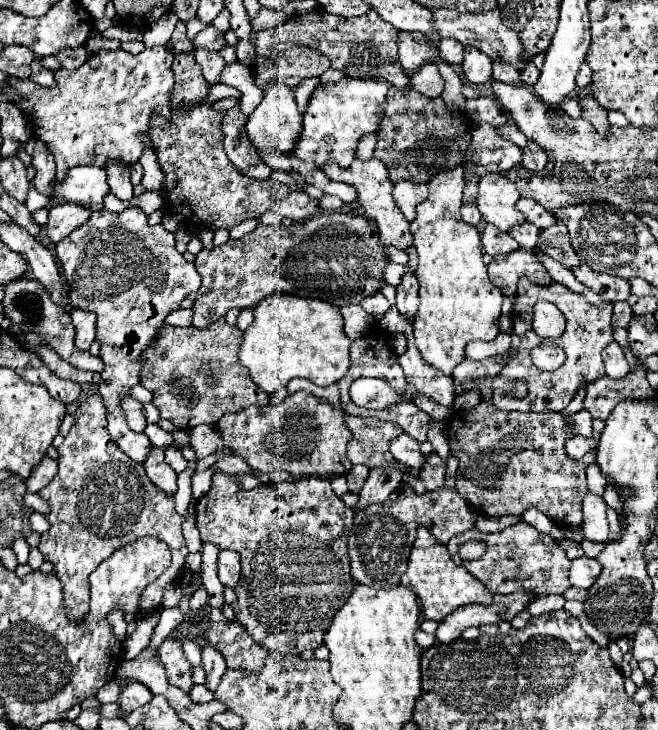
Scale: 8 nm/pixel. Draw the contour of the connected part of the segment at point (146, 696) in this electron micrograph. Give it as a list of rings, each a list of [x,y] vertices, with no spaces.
[[[128,682],[124,688],[122,688],[122,694],[120,694],[120,710],[130,714],[134,712],[136,708],[148,704],[152,700],[152,692],[146,688],[146,686],[140,686],[140,682]]]

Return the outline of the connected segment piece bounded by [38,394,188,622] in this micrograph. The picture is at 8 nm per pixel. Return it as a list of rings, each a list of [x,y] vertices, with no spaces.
[[[92,394],[84,402],[80,402],[78,410],[74,412],[74,418],[76,418],[76,422],[74,422],[72,430],[66,434],[62,446],[58,448],[58,474],[52,478],[52,482],[44,490],[38,492],[52,508],[52,512],[46,516],[50,522],[50,530],[46,534],[42,534],[38,550],[44,554],[44,560],[52,562],[54,574],[62,582],[66,614],[68,614],[70,622],[82,622],[84,620],[84,616],[88,614],[88,606],[90,606],[88,576],[114,550],[118,550],[120,546],[134,542],[136,538],[142,538],[142,536],[158,536],[160,540],[168,542],[170,552],[172,552],[172,564],[166,570],[166,574],[162,574],[158,580],[154,580],[144,590],[144,594],[140,596],[140,610],[158,608],[160,600],[162,600],[164,586],[168,582],[178,580],[178,576],[184,568],[184,560],[188,556],[186,540],[182,536],[184,518],[174,510],[174,500],[170,496],[162,494],[162,490],[158,490],[156,486],[152,486],[152,482],[148,480],[148,476],[144,472],[144,466],[140,466],[138,462],[132,462],[132,458],[128,458],[116,446],[116,442],[112,442],[108,428],[106,428],[108,426],[106,406],[104,406],[104,400],[100,398],[100,394]]]

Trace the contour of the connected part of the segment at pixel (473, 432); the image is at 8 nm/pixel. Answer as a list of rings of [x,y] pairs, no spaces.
[[[484,396],[484,402],[470,410],[458,410],[448,426],[446,434],[450,438],[450,450],[454,456],[458,456],[460,466],[456,474],[456,490],[458,494],[472,504],[474,508],[480,508],[478,512],[486,516],[518,516],[528,508],[538,508],[542,514],[546,514],[550,520],[562,524],[562,526],[580,526],[582,524],[582,498],[588,492],[586,486],[586,468],[592,458],[574,460],[566,454],[564,442],[574,436],[574,432],[568,428],[568,416],[560,412],[506,412],[496,408],[488,396]]]

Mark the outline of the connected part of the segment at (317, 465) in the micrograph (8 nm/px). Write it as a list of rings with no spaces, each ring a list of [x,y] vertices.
[[[296,392],[274,406],[248,406],[236,414],[224,414],[216,426],[224,446],[236,450],[236,454],[246,458],[248,466],[258,472],[286,470],[294,478],[332,478],[348,474],[352,468],[346,458],[346,446],[352,440],[352,432],[348,430],[344,416],[344,410],[334,410],[322,398],[308,392]]]

